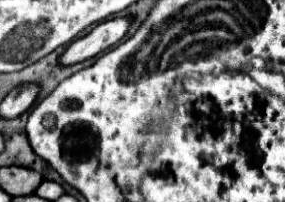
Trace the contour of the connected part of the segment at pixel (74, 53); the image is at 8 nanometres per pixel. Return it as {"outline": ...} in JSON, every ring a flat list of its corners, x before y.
{"outline":[[114,18,108,22,98,24,94,30,90,30,84,38,74,40,60,56,60,66,72,66,84,60,90,60,104,52,106,48,114,46,124,38,124,34,130,28,130,18]]}

